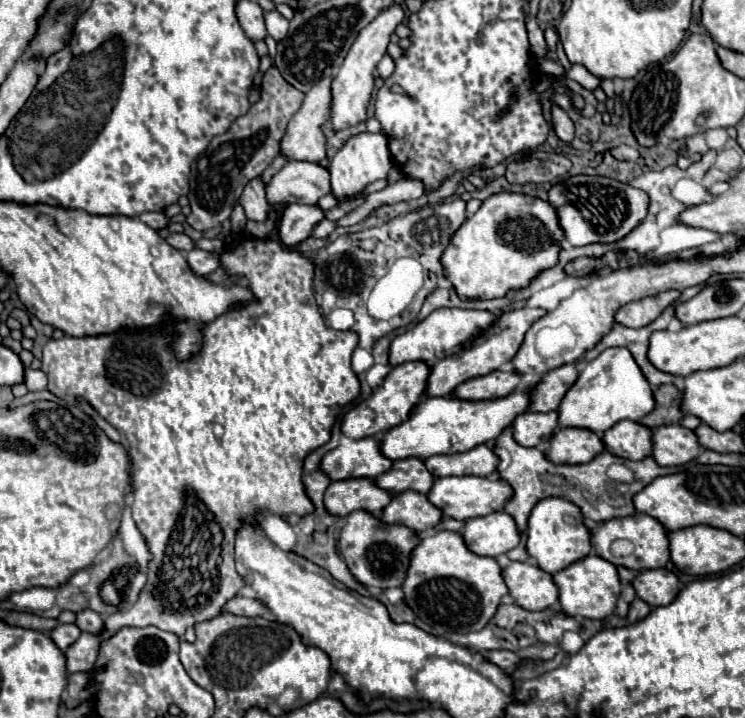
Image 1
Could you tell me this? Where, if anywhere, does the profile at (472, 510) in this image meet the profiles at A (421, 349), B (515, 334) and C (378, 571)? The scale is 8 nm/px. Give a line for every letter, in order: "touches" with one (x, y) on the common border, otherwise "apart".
A: apart
B: apart
C: apart

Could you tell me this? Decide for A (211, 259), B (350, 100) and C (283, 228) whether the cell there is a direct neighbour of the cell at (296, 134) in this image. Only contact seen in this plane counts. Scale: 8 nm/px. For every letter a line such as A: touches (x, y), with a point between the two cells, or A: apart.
A: apart
B: touches (331, 101)
C: apart

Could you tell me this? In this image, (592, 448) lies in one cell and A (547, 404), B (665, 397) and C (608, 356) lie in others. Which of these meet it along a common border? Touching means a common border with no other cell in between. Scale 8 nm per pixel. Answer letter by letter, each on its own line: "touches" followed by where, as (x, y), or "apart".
A: apart
B: apart
C: touches (581, 427)

